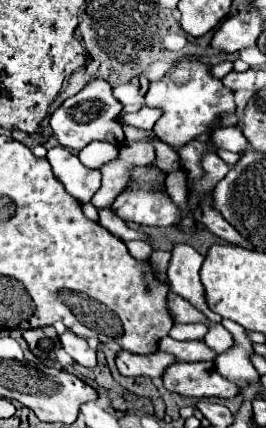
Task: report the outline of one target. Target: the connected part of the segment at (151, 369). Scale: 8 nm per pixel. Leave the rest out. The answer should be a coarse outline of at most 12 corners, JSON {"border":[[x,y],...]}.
{"border":[[129,351],[117,355],[123,375],[147,375],[159,379],[173,355],[157,351],[135,355]]}

